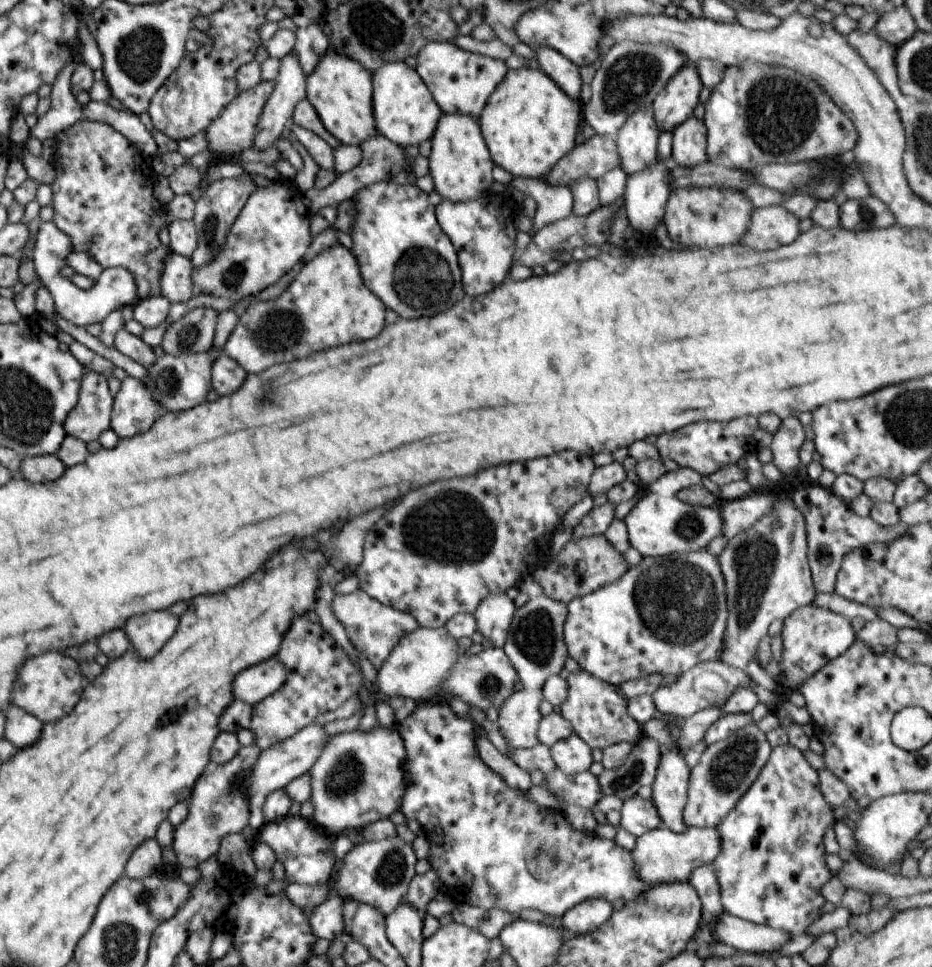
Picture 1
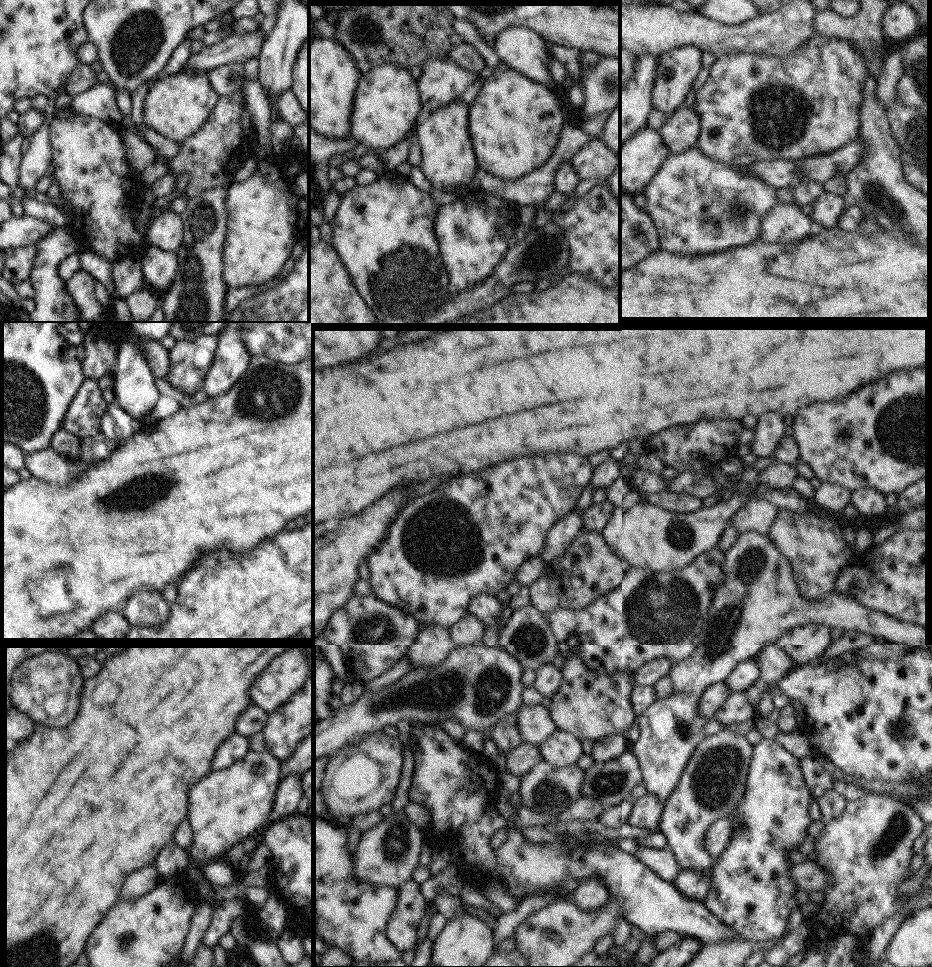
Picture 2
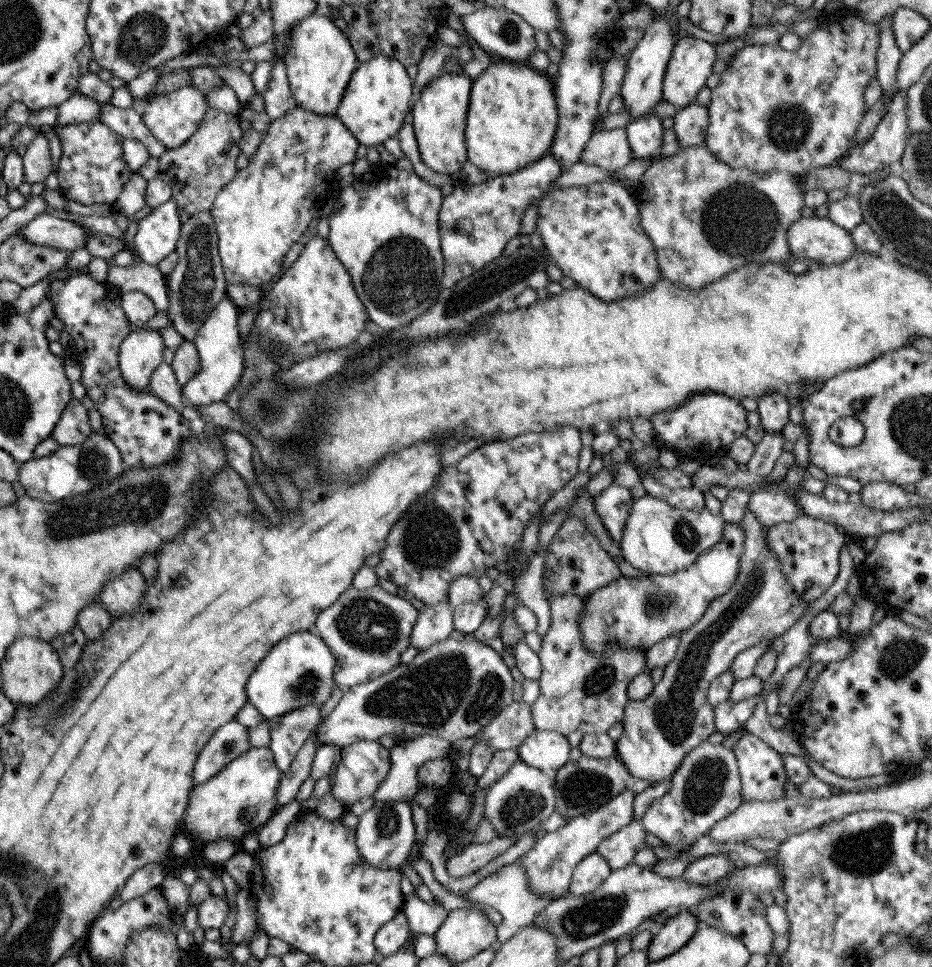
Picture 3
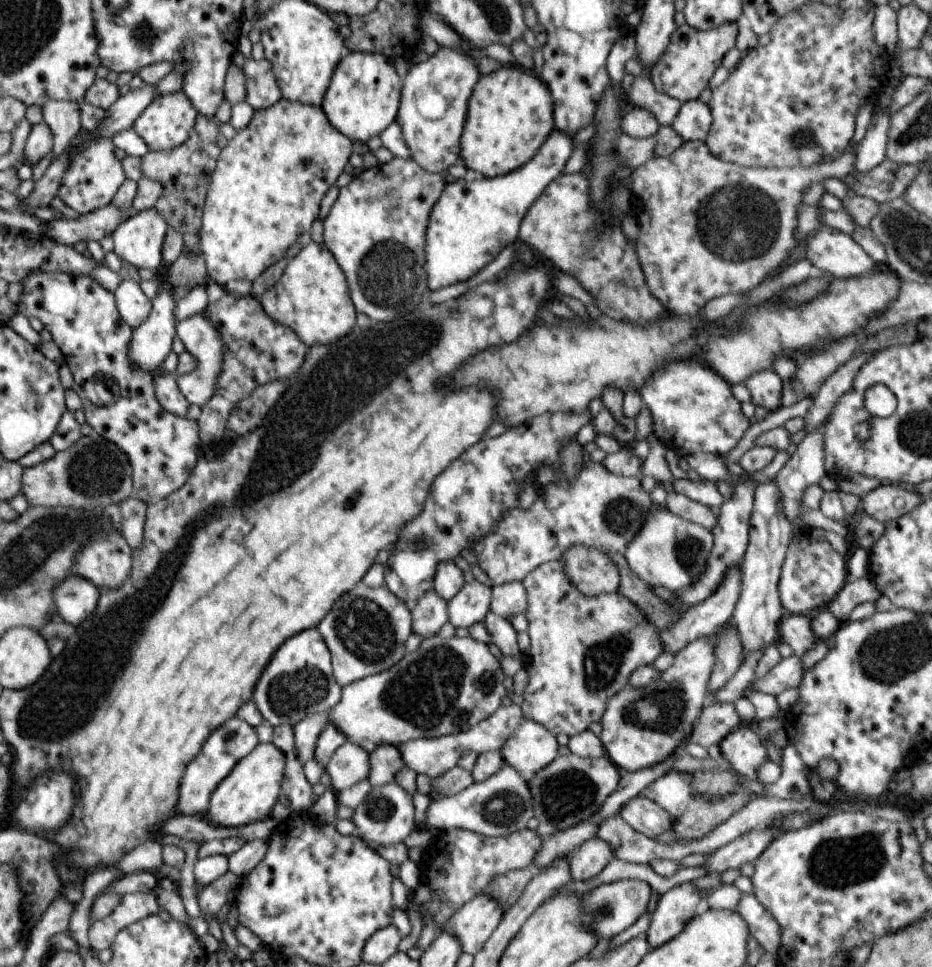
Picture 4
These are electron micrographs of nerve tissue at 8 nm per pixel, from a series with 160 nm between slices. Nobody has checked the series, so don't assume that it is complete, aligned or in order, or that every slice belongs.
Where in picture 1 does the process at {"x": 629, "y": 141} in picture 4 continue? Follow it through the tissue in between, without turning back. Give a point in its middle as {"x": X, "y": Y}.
{"x": 593, "y": 160}

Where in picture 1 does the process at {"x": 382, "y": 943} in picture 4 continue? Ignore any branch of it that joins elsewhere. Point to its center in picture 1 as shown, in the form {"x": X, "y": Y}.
{"x": 405, "y": 927}

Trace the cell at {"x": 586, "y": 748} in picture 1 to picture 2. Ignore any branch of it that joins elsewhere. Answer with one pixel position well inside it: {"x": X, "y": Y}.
{"x": 560, "y": 749}

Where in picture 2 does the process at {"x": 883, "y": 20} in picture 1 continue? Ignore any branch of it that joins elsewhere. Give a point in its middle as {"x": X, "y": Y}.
{"x": 900, "y": 23}

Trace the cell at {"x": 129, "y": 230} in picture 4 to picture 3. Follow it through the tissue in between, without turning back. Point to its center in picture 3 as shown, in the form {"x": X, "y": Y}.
{"x": 157, "y": 236}

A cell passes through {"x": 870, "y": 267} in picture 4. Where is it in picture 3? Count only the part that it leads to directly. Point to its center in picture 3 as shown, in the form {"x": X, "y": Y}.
{"x": 821, "y": 240}

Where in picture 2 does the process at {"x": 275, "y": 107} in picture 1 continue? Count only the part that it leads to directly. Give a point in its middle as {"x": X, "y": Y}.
{"x": 295, "y": 23}

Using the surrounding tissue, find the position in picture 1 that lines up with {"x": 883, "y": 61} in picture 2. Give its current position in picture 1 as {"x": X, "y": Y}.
{"x": 889, "y": 67}

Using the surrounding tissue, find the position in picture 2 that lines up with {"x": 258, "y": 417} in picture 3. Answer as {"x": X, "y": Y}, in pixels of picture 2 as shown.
{"x": 262, "y": 410}

